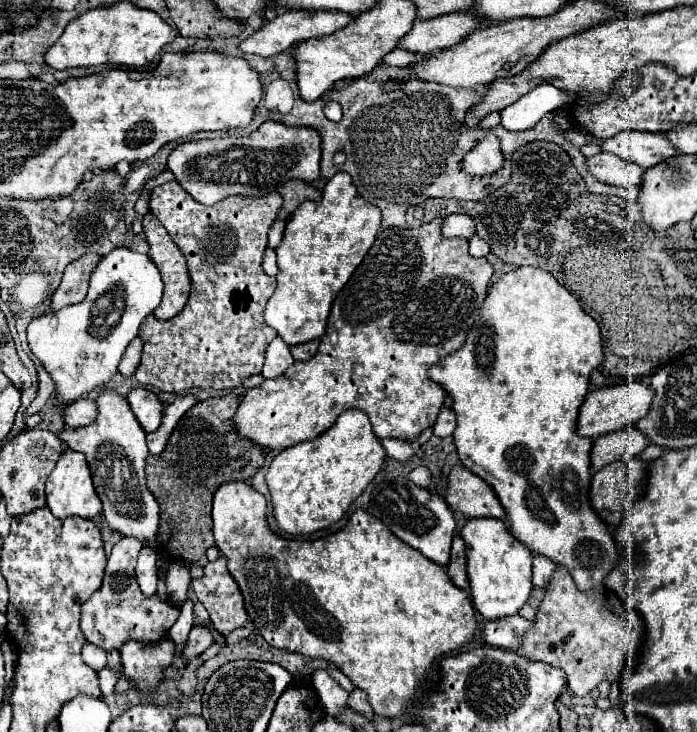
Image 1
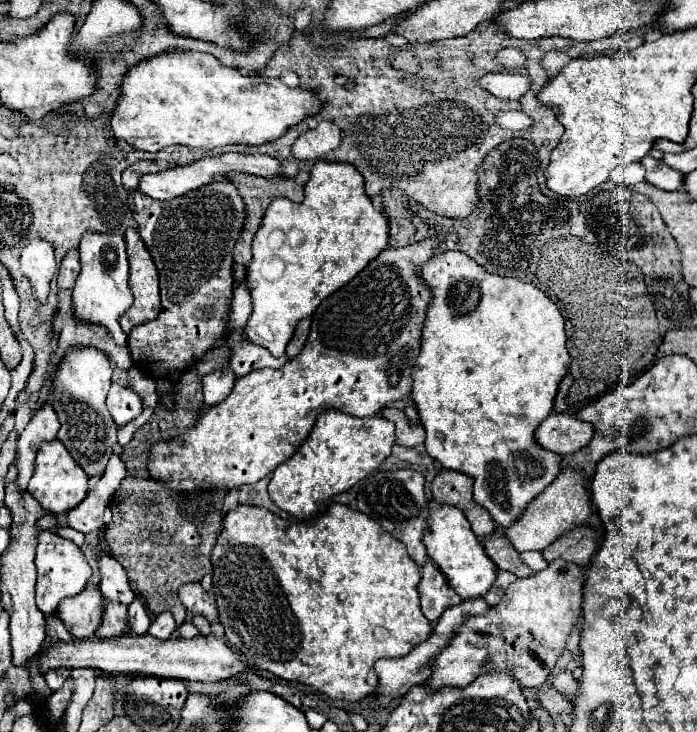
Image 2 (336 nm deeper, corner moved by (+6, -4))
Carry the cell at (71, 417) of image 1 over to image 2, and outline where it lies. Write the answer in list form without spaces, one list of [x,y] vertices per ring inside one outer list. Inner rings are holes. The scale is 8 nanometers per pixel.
[[[46,403],[42,409],[38,409],[26,429],[18,437],[18,481],[28,483],[34,471],[34,459],[36,451],[42,443],[50,443],[56,439],[60,429],[58,417],[50,403]]]

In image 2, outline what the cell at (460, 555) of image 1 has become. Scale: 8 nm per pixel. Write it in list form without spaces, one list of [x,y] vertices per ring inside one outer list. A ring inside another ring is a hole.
[[[426,561],[422,567],[422,581],[418,585],[418,591],[422,613],[432,623],[436,623],[448,607],[462,603],[462,597],[452,591],[446,575],[438,569],[438,565],[432,565],[432,561]]]

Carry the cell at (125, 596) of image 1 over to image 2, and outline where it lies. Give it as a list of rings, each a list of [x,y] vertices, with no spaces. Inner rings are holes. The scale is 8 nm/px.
[[[88,585],[80,595],[60,601],[56,615],[64,621],[68,631],[78,639],[92,639],[102,625],[104,597],[98,585]]]

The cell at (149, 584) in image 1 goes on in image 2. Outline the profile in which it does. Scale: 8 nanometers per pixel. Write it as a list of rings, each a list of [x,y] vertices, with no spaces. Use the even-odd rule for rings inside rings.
[[[136,597],[134,603],[128,605],[128,617],[130,617],[130,625],[132,625],[134,633],[142,635],[142,633],[148,631],[150,617],[148,617],[148,609],[146,609],[142,597]]]

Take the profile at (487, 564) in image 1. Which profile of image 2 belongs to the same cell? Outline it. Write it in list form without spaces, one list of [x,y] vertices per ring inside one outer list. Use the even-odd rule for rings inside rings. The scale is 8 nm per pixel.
[[[442,505],[440,509],[432,511],[428,517],[428,531],[424,533],[424,545],[428,549],[430,559],[442,569],[448,577],[448,583],[462,599],[478,599],[484,597],[496,581],[498,567],[486,555],[480,539],[472,533],[464,513],[456,507]]]

